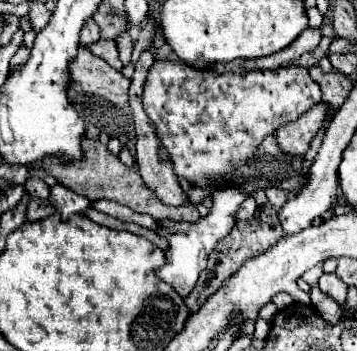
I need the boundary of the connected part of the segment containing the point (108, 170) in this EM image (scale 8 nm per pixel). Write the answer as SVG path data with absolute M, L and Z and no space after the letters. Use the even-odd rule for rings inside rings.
M89 137L83 139L83 151L85 151L85 157L83 161L71 161L67 165L59 163L59 161L45 161L47 165L47 175L53 175L61 185L69 187L71 191L75 191L77 195L83 195L91 201L97 201L97 199L111 199L111 201L117 201L121 205L127 205L129 209L137 211L137 213L145 213L145 215L151 215L153 219L157 221L163 221L163 219L171 219L171 221L197 221L201 215L197 211L195 205L183 205L183 207L171 207L171 205L165 205L157 195L155 191L151 191L137 169L129 169L125 167L119 157L111 155L109 149L105 145L101 145L99 141L93 141Z

